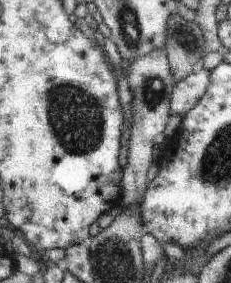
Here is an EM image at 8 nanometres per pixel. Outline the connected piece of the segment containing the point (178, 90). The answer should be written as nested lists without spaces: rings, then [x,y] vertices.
[[[205,67],[194,72],[184,82],[177,82],[172,97],[172,114],[187,116],[206,96],[208,86],[210,86],[210,71]]]

